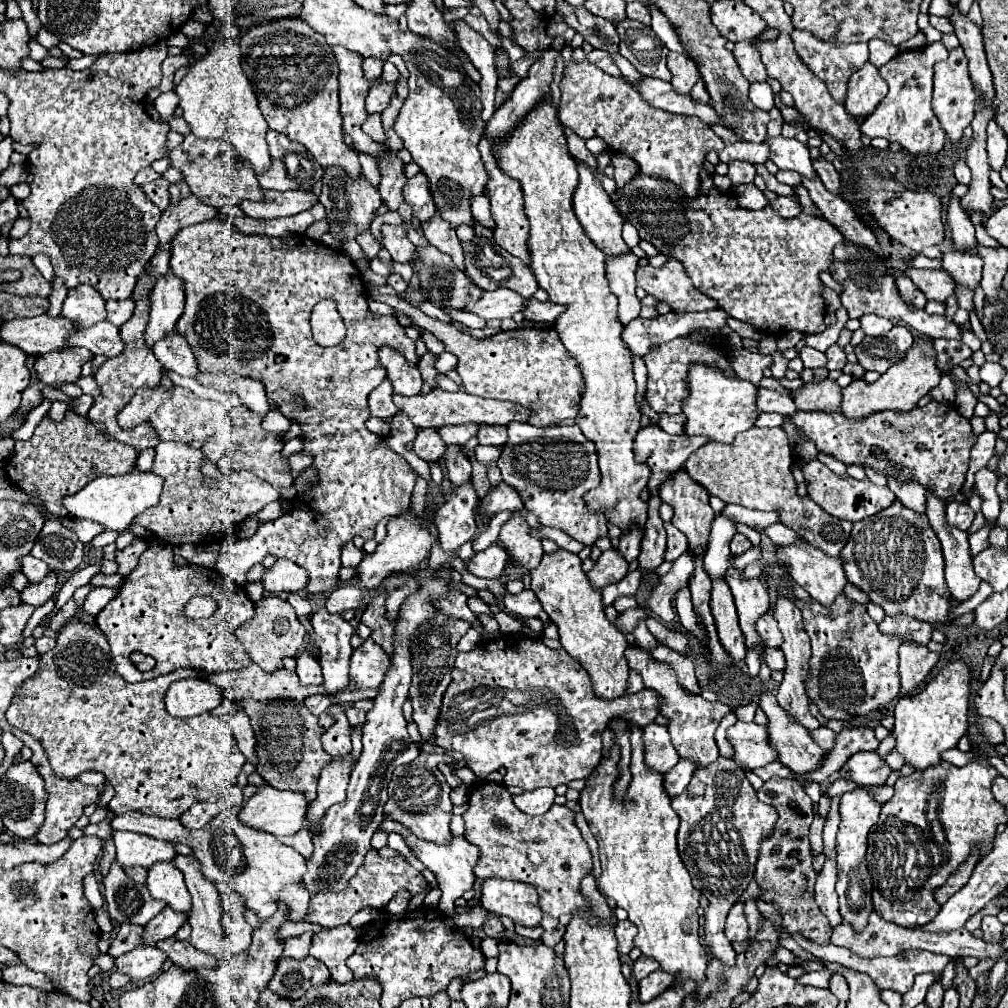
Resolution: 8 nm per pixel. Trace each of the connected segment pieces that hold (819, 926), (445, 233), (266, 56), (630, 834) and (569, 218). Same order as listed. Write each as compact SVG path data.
M772 778L764 782L764 786L758 790L758 800L772 804L780 814L774 834L766 842L762 842L758 864L756 864L754 878L760 890L764 892L760 898L764 902L776 904L782 916L782 926L790 936L798 932L806 940L812 940L816 944L828 944L832 928L828 918L820 912L818 904L814 902L816 870L812 868L812 854L808 842L808 828L814 820L812 800L796 778Z
M434 214L428 222L422 224L424 236L426 240L436 246L440 252L446 252L452 256L454 264L458 268L464 268L464 254L462 254L462 246L460 240L456 236L454 226L450 226L450 222L446 222L440 214Z
M280 18L274 22L262 22L258 26L252 26L242 36L240 48L242 48L244 74L248 76L258 96L258 104L268 126L276 132L286 134L290 140L304 144L312 152L314 160L322 164L322 168L338 166L344 168L348 176L358 178L360 176L358 154L352 148L348 148L342 138L344 132L342 132L342 116L338 102L338 66L326 38L314 32L302 18Z
M632 724L630 730L630 744L632 744L632 760L630 760L630 786L622 798L614 796L614 782L618 780L618 746L610 748L608 758L602 758L594 772L584 780L586 786L580 796L582 814L586 816L598 844L600 844L600 862L602 862L602 876L600 888L604 894L616 900L620 908L628 912L628 920L638 928L634 944L642 950L644 956L650 956L660 962L660 968L678 976L678 982L692 978L696 984L706 980L704 972L708 968L708 956L704 946L700 944L698 934L698 900L700 890L692 886L690 874L680 860L676 848L676 832L678 832L678 814L670 804L670 796L664 788L664 774L654 774L644 762L642 754L642 728Z
M552 96L542 98L526 118L522 118L522 126L518 130L512 130L502 138L502 142L494 142L494 156L500 162L500 168L514 180L520 182L522 194L524 194L524 212L530 220L530 260L534 276L538 278L540 288L544 288L550 294L550 300L556 304L564 304L566 312L556 320L556 330L562 338L562 344L566 350L578 360L584 376L584 396L580 402L580 414L576 416L576 424L580 426L582 434L590 438L596 444L598 450L598 462L602 472L602 482L596 490L590 490L584 498L586 504L592 510L604 510L608 520L618 524L622 532L626 532L632 524L646 524L646 510L648 504L640 500L642 488L648 484L650 470L646 464L638 464L634 460L632 444L634 434L640 430L640 408L634 400L636 396L636 384L634 384L634 372L632 372L632 358L622 342L622 330L624 326L618 320L618 300L608 288L606 280L606 256L590 242L586 232L582 230L582 224L578 222L574 208L572 208L572 196L574 186L578 186L578 164L568 152L566 134L558 120L558 110L552 104Z

